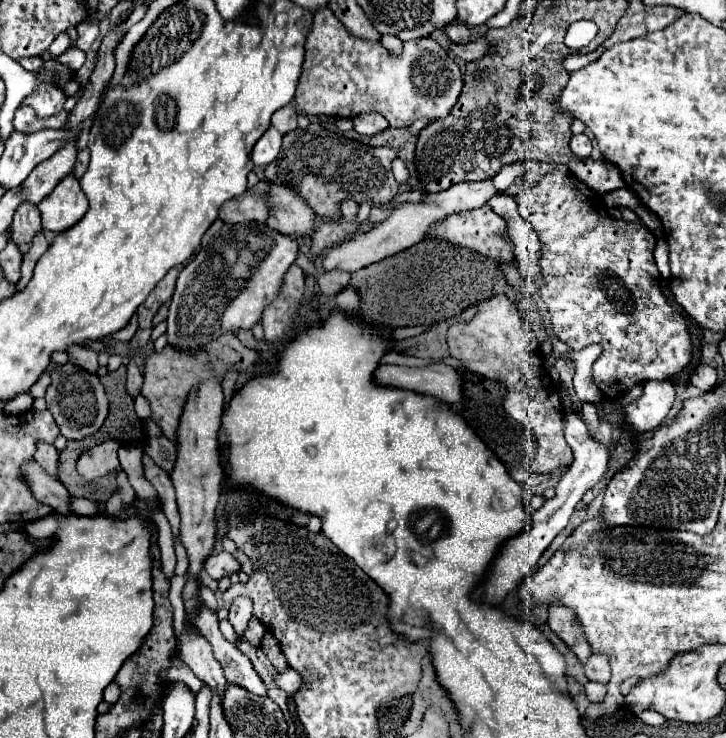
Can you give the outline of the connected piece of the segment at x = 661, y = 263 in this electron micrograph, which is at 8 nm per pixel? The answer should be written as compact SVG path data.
M659 240L659 242L657 242L655 262L657 262L657 268L659 268L661 276L669 280L669 278L671 278L671 270L669 270L669 248L667 248L667 242L665 242L665 240Z

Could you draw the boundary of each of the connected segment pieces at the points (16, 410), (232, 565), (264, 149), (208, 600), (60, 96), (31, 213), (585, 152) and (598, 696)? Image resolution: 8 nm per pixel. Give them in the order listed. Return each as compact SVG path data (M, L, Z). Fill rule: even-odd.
M21 394L15 397L13 400L7 402L4 407L4 412L6 414L23 414L32 408L33 398L27 394Z
M219 552L219 554L211 554L205 560L205 570L213 580L219 580L221 576L235 574L239 570L239 562L229 552Z
M269 128L261 138L259 142L253 146L253 152L251 152L251 160L255 162L255 166L267 166L269 162L273 162L279 154L279 148L281 148L281 134L273 128Z
M199 582L199 596L201 601L208 608L211 608L211 610L215 610L215 612L219 610L215 594L201 582Z
M39 86L29 98L25 98L25 104L39 114L39 118L49 118L57 112L63 110L67 96L61 88L51 88L51 86Z
M25 200L15 210L15 218L13 218L11 224L13 240L23 255L29 251L33 236L35 236L37 230L41 230L41 214L39 214L39 208L37 208L37 204Z
M575 134L571 138L571 150L579 158L589 158L589 154L591 154L591 140L585 134Z
M589 682L585 686L585 694L587 694L587 698L591 702L603 702L603 698L605 698L605 686L597 686L597 682L595 684Z

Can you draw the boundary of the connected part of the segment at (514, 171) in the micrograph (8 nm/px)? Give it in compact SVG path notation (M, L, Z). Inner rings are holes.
M513 164L513 166L505 166L491 182L493 182L493 188L499 190L499 192L505 192L521 174L525 172L525 166L523 164Z

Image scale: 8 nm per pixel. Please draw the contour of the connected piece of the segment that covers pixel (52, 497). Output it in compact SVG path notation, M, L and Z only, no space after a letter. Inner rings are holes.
M27 462L23 466L23 474L31 482L33 496L37 496L39 502L51 506L63 516L71 514L71 494L57 478L49 478L49 474L45 474L37 462Z

